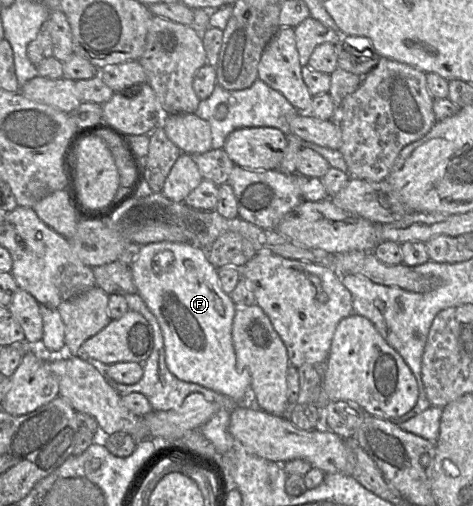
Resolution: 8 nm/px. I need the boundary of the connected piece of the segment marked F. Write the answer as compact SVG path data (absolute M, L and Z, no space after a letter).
M155 242L141 246L130 265L137 293L155 315L162 331L165 362L178 379L199 384L224 395L235 404L251 403L251 376L236 358L232 341L232 324L236 304L221 288L218 269L209 261L207 252L189 242Z

